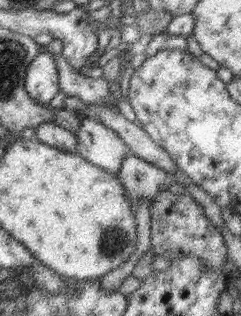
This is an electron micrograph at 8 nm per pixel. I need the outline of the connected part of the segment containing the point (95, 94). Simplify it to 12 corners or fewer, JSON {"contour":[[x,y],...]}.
{"contour":[[55,56],[60,91],[86,106],[118,103],[104,77],[94,79]]}

